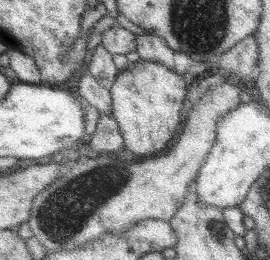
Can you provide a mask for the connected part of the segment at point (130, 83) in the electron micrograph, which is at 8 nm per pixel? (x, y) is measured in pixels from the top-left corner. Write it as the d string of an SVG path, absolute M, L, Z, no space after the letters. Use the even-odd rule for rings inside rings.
M150 60L127 62L127 66L115 76L111 87L108 89L111 98L111 115L117 124L122 138L122 148L127 149L130 158L139 159L157 155L163 151L173 140L173 135L179 125L179 111L183 106L186 89L192 84L190 76L181 76L178 72L171 71L161 63L151 63Z

